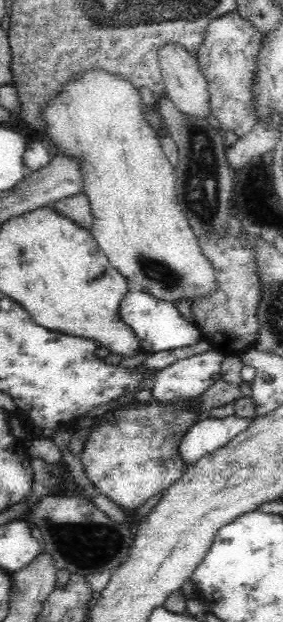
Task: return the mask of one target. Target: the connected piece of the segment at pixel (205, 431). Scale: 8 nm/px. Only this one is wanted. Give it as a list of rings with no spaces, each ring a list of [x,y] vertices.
[[[237,415],[222,418],[198,418],[183,436],[179,444],[179,455],[185,466],[195,464],[204,456],[209,456],[218,448],[223,448],[229,441],[244,432],[251,424],[251,419],[241,419]]]

